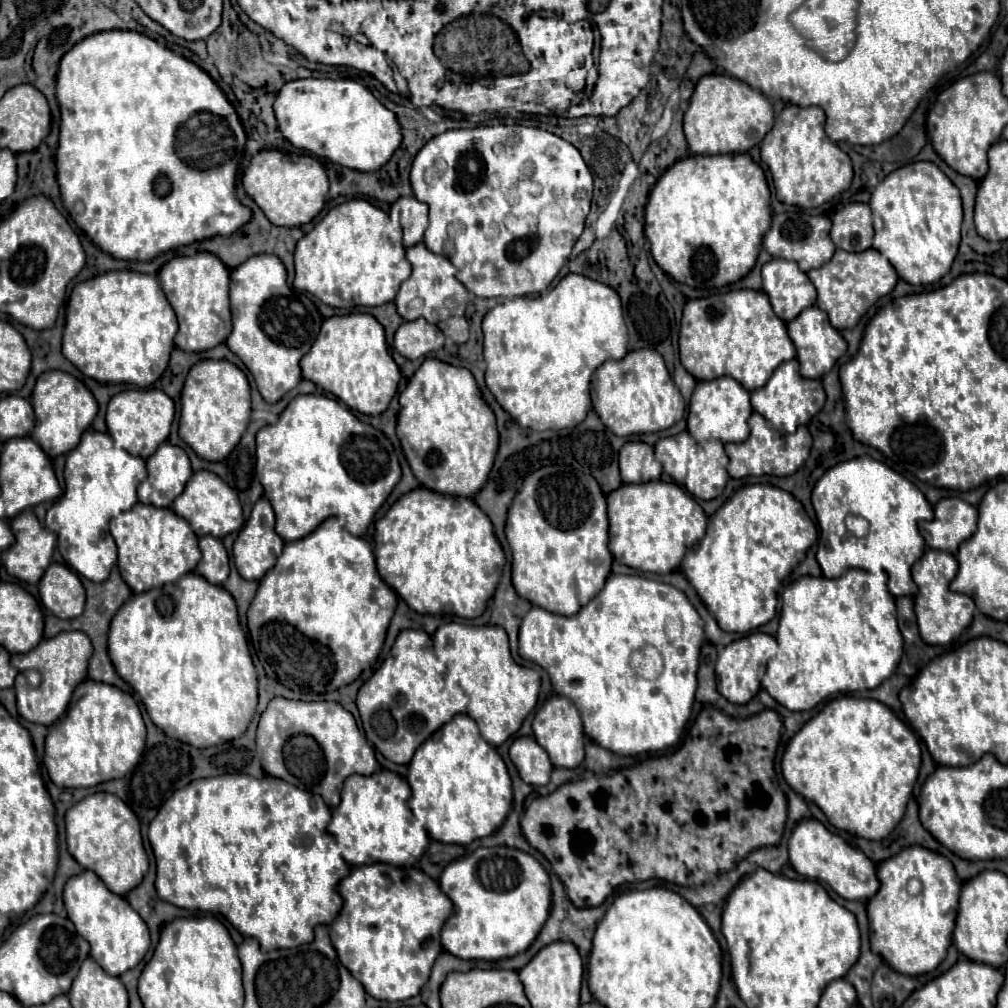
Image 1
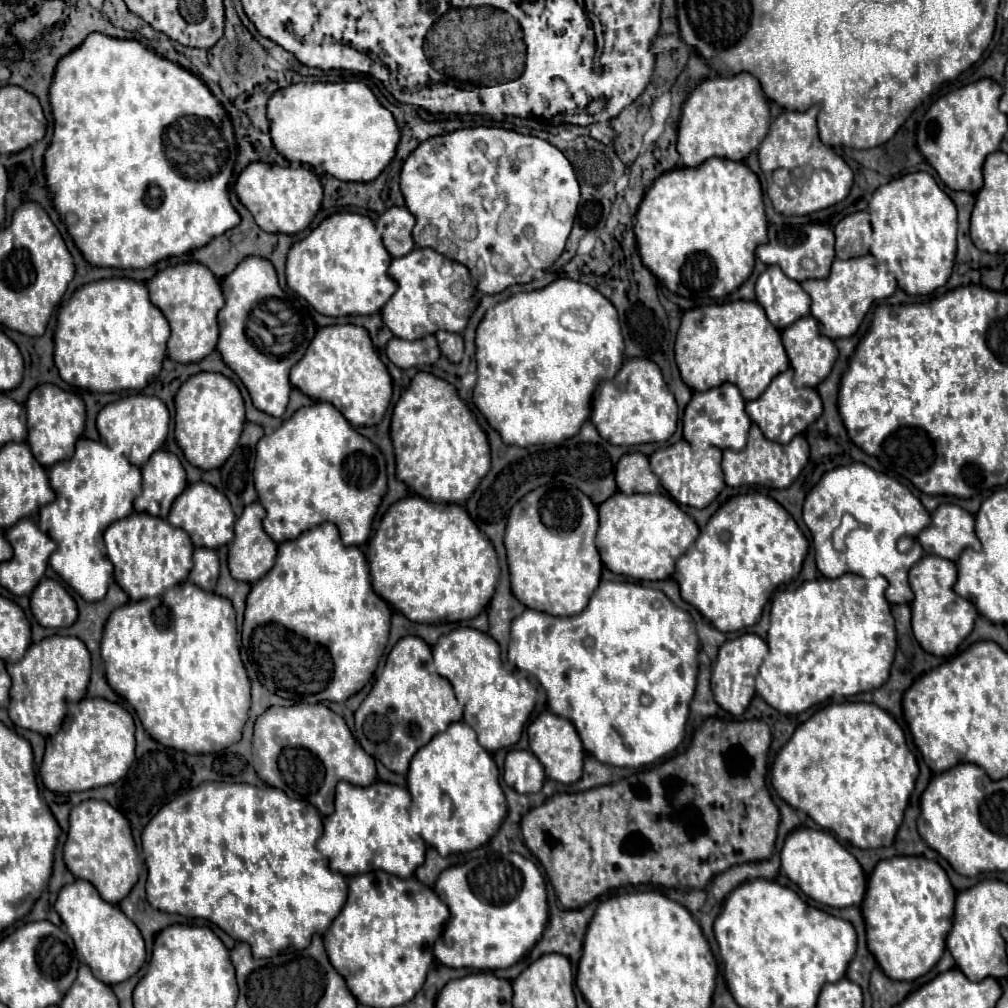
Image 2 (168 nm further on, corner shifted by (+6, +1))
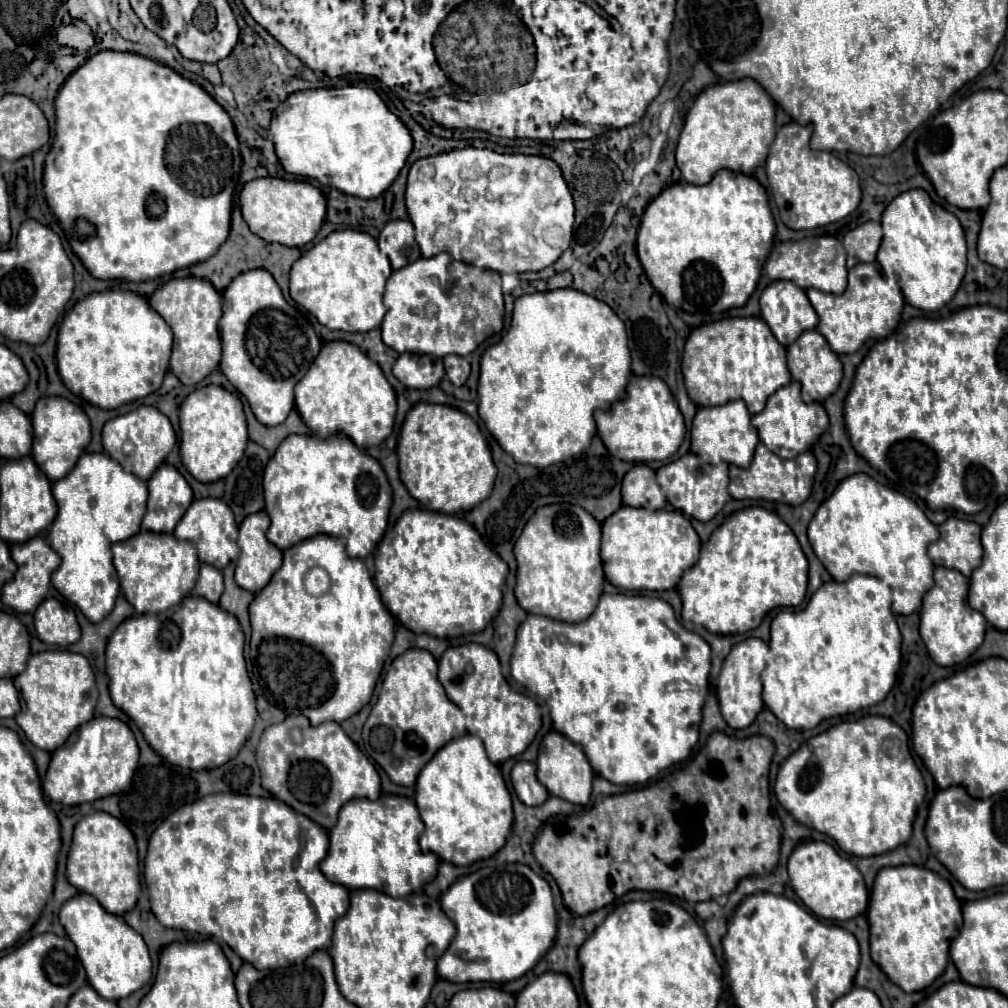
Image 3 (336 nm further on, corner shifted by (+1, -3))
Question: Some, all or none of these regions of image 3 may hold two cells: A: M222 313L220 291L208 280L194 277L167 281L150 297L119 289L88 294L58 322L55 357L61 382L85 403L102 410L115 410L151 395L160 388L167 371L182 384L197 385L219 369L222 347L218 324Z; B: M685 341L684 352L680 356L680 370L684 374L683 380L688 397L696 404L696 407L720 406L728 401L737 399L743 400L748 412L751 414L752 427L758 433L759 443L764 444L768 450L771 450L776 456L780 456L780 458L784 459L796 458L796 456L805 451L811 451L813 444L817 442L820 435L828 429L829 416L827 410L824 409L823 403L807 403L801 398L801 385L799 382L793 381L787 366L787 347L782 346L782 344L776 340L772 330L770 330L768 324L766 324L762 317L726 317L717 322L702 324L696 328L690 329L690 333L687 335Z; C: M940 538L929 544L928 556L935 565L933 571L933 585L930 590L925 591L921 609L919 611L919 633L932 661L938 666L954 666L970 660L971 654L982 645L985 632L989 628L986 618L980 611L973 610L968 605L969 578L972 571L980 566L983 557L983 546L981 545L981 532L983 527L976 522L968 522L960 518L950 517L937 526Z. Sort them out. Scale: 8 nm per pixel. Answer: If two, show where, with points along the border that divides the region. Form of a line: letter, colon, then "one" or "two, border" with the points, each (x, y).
A: two, border (147, 297), (147, 303), (169, 327), (172, 333), (172, 346), (168, 361), (169, 370)
B: two, border (792, 381), (776, 389), (767, 398), (765, 406), (758, 413), (751, 415)
C: two, border (935, 567), (943, 566), (957, 569), (968, 579)

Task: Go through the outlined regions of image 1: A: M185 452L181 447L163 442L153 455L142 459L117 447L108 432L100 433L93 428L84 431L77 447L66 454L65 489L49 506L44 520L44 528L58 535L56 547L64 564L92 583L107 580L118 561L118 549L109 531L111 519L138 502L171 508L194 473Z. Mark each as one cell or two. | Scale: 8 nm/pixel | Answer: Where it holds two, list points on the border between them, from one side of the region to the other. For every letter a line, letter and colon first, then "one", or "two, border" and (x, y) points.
A: two, border (146, 459), (146, 477), (136, 488), (138, 501)

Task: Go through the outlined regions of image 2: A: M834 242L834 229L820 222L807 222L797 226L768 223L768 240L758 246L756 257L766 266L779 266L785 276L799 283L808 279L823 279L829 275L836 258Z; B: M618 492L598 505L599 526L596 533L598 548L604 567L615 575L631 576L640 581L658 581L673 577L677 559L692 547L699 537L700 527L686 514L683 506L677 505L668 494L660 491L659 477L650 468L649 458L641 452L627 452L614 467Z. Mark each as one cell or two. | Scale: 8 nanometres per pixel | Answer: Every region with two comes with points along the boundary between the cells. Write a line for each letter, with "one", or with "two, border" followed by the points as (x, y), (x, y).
A: one
B: two, border (618, 491), (620, 490), (624, 493), (659, 491)

